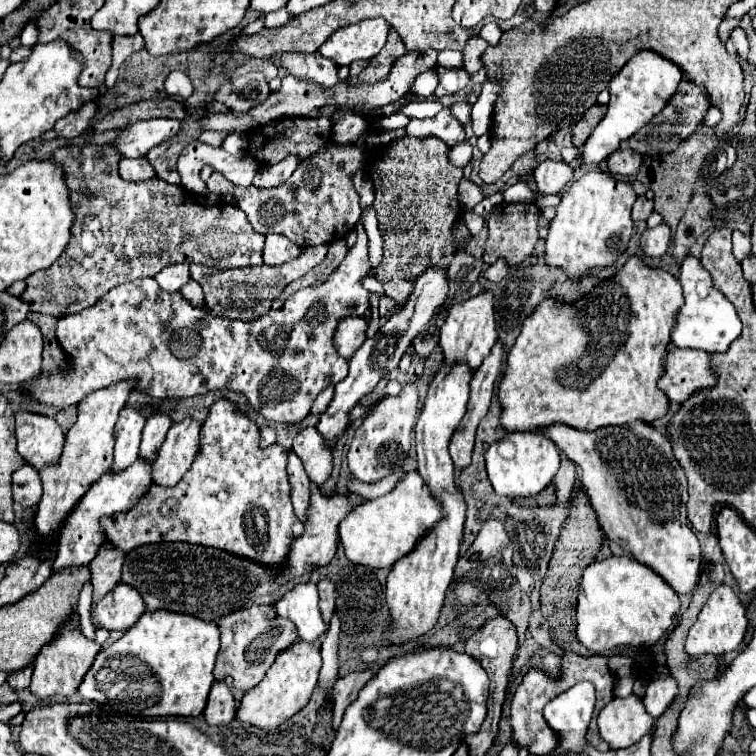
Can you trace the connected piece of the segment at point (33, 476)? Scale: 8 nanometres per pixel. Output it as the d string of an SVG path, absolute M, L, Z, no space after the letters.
M23 465L23 469L15 471L13 499L17 503L21 503L27 509L37 507L37 503L41 501L41 495L43 495L41 479L39 479L39 473L35 469L31 469L31 465Z

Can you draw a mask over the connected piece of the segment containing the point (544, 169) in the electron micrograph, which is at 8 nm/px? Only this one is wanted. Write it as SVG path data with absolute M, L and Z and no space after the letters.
M547 159L533 171L533 177L539 195L555 195L573 179L573 167L563 161Z

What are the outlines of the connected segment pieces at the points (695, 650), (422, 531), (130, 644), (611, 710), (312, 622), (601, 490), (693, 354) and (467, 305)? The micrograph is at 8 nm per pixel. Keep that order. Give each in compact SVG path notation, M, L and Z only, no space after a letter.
M719 585L711 595L705 607L701 609L697 623L689 629L687 641L685 641L685 653L691 659L697 659L701 655L713 653L713 655L723 655L729 651L735 651L739 643L743 641L747 631L747 619L745 619L745 609L739 601L739 597L733 593L729 585Z
M411 471L403 477L403 481L387 495L365 501L357 509L353 509L339 525L339 537L345 547L345 555L351 563L363 565L369 569L389 569L401 557L409 555L421 537L427 535L443 519L441 503L417 471Z
M145 613L141 619L113 645L105 647L87 671L79 695L87 701L111 707L131 717L199 717L205 709L207 695L215 681L213 665L219 651L219 629L215 623L199 621L183 613Z
M629 695L625 699L615 697L597 717L599 735L611 749L635 745L653 729L653 725L655 719L645 711L645 705L637 695Z
M311 581L297 583L291 591L281 595L281 599L275 603L275 609L281 617L287 617L297 625L303 641L313 643L327 631L327 625L319 611L317 585Z
M639 421L621 427L597 429L591 433L559 423L543 427L541 433L553 439L553 443L581 469L581 483L587 489L591 507L595 509L599 525L605 531L607 539L615 541L619 547L629 551L639 563L655 569L655 573L677 595L691 593L699 579L701 549L695 533L687 527L687 515L685 515L687 479L673 455L671 441L667 439L667 435L659 433L653 425L643 425Z
M679 347L669 349L665 375L659 379L659 387L671 401L683 403L697 391L713 389L715 385L717 375L711 369L711 353Z
M481 293L467 301L451 305L445 323L439 329L439 347L443 353L443 361L447 365L465 363L469 369L477 371L483 359L491 353L491 347L497 343L495 317L493 317L493 295Z

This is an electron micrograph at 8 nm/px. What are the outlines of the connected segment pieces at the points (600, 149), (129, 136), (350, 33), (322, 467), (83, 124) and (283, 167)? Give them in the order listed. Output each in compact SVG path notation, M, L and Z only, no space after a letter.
M651 51L637 53L627 65L611 79L609 83L609 111L603 117L603 121L595 127L587 143L581 147L581 159L583 163L601 163L607 159L609 153L619 149L621 141L633 137L643 125L647 125L657 113L665 109L669 99L675 95L679 81L683 79L683 71L677 69L675 63L659 57Z
M149 119L139 121L121 131L121 135L111 143L121 159L125 157L145 157L147 151L181 131L181 121L167 121L167 119Z
M383 17L363 19L347 29L335 31L319 49L323 57L333 59L339 67L351 65L357 59L373 59L385 45L389 33Z
M307 427L295 435L293 451L301 459L311 483L323 485L329 479L333 467L333 451L327 449L327 445L323 445L323 439L319 437L315 427Z
M87 101L77 113L69 113L67 117L59 119L55 131L59 133L59 137L69 137L69 139L81 135L89 127L89 121L97 113L97 109L99 109L97 101Z
M285 157L283 161L279 161L275 165L261 165L255 179L253 179L253 185L257 185L257 187L279 187L291 177L293 169L297 169L299 163L301 161L295 161L295 157Z

